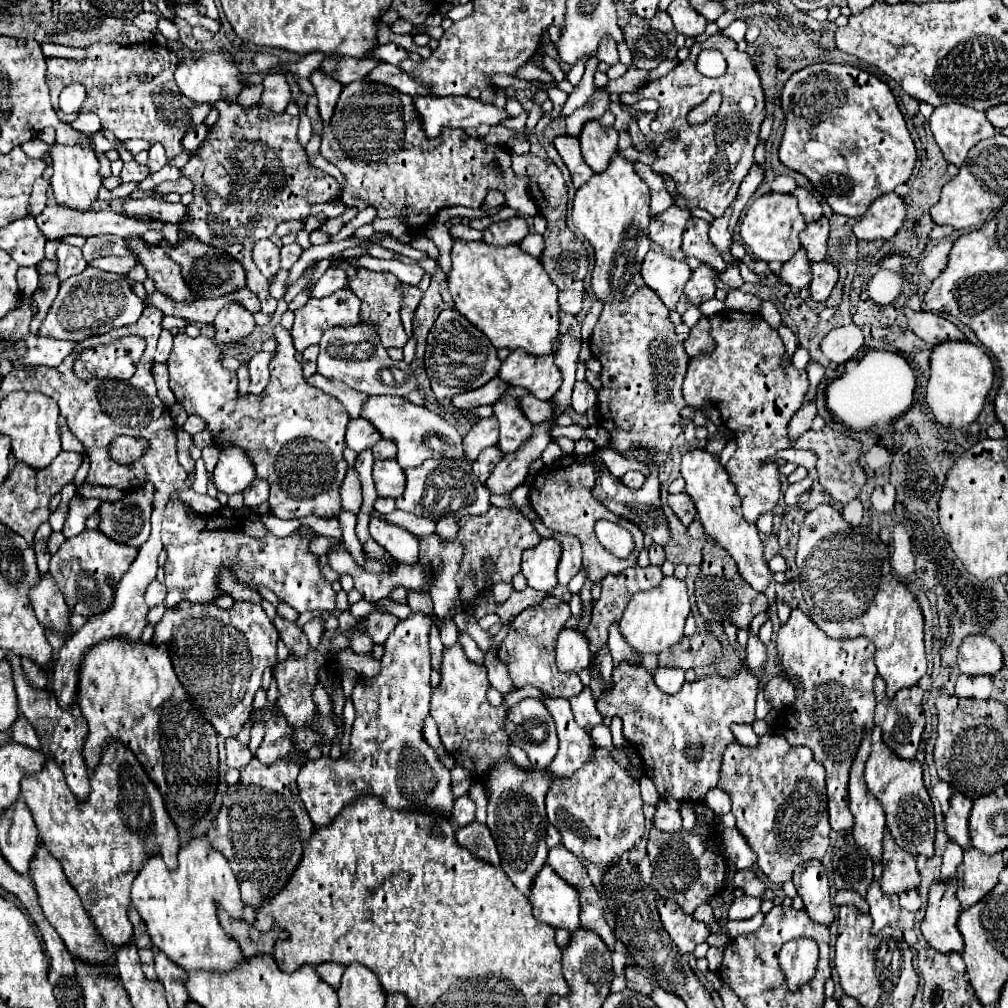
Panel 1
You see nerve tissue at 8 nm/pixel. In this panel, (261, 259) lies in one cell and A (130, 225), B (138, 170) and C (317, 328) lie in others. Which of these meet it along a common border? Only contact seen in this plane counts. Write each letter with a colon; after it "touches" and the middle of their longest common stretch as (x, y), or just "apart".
A: apart
B: apart
C: apart

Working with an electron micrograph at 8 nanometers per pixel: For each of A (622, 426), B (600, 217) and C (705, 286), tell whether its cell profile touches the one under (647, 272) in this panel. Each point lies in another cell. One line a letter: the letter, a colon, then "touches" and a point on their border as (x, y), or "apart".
A: touches (657, 296)
B: touches (640, 268)
C: touches (686, 282)

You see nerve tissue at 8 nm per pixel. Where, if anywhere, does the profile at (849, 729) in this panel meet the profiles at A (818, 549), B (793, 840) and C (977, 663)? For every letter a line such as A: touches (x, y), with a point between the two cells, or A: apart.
A: touches (849, 638)
B: touches (815, 762)
C: apart

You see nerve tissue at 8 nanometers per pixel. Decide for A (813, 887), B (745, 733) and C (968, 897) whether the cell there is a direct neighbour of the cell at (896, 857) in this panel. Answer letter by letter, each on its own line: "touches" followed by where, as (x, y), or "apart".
A: apart
B: apart
C: apart

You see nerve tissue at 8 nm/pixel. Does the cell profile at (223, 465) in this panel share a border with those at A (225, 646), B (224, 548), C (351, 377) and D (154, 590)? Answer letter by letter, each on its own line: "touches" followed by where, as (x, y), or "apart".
A: apart
B: apart
C: apart
D: apart

